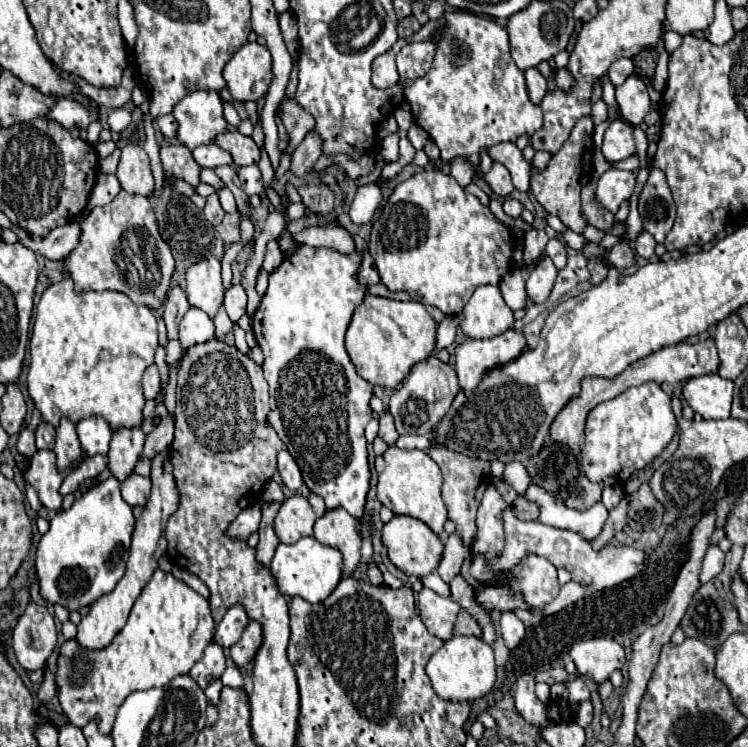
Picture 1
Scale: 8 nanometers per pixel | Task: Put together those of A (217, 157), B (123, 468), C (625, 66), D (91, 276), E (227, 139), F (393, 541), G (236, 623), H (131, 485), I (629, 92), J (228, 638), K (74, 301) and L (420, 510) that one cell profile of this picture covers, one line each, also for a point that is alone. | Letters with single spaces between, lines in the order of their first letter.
A
B
C
D
E
F
G J
H
I
K
L

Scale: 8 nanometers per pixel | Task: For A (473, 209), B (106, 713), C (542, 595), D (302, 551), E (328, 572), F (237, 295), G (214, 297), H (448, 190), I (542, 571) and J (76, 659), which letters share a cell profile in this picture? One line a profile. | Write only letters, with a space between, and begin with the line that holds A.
A H
B J
C I
D E
F
G

